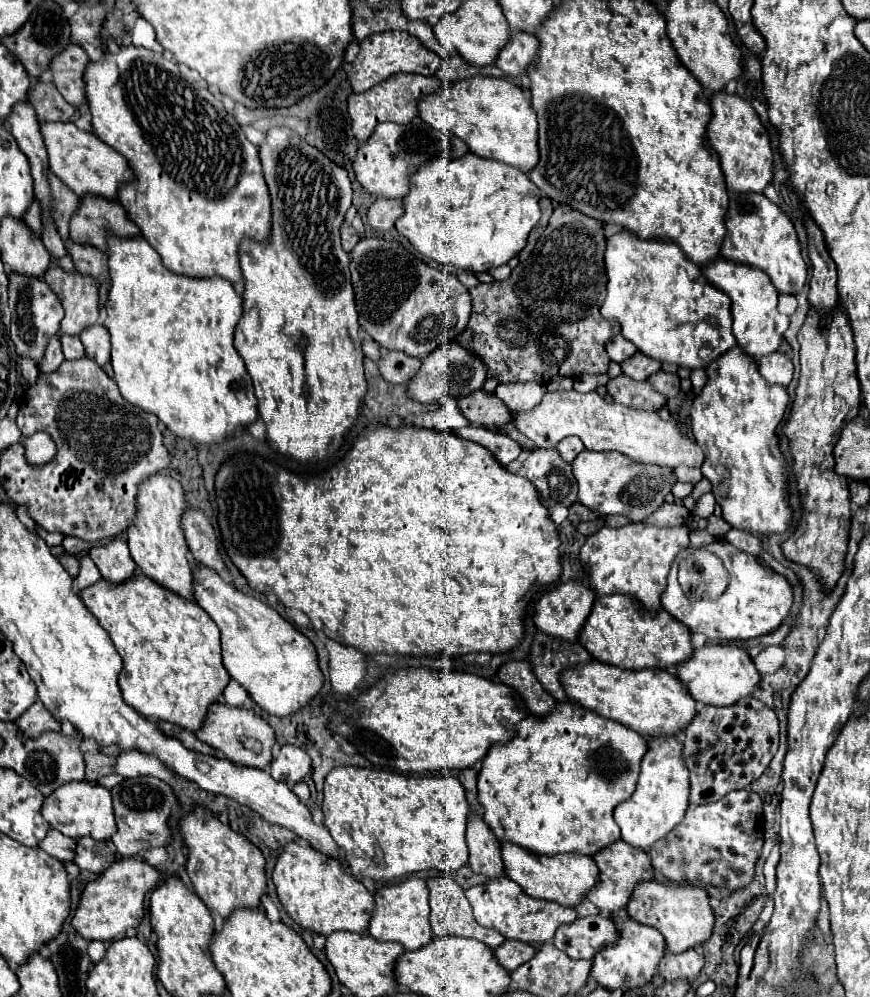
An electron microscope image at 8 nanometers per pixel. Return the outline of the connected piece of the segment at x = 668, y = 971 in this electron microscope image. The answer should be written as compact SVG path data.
M687 949L683 953L665 953L659 961L657 971L665 977L665 981L675 981L677 977L685 977L689 981L697 979L699 971L703 967L703 955L699 955L693 949Z

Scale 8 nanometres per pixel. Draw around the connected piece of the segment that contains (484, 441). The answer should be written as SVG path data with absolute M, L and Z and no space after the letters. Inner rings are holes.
M465 427L457 433L463 439L469 439L473 443L483 445L485 449L489 449L493 453L493 457L501 463L501 465L509 465L513 459L517 459L521 455L521 445L517 441L513 441L509 435L497 433L497 431L489 431L485 427Z

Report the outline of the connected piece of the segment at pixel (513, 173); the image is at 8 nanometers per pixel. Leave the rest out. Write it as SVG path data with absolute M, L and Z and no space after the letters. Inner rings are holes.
M465 153L459 159L435 157L423 163L409 179L409 193L403 197L403 217L395 223L399 235L407 237L409 243L425 257L439 263L459 267L463 271L489 271L505 265L515 257L527 243L529 231L539 223L539 189L529 181L521 169L495 161L483 159L475 153Z

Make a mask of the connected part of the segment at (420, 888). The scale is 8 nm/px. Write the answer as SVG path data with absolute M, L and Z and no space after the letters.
M407 877L393 885L383 885L375 891L375 909L369 921L369 935L377 941L401 943L407 951L421 949L431 941L433 933L429 929L429 889L423 879Z

